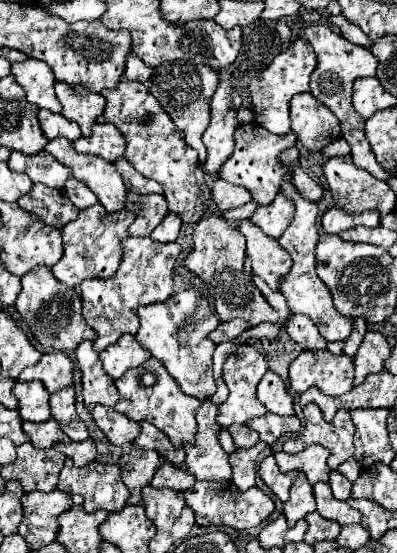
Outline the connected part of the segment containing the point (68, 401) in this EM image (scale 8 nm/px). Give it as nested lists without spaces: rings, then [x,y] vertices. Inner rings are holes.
[[[66,387],[54,395],[50,395],[50,411],[52,417],[58,421],[58,425],[62,427],[62,431],[72,439],[72,441],[84,441],[88,439],[88,429],[86,425],[80,421],[76,409],[76,391],[74,387]]]

